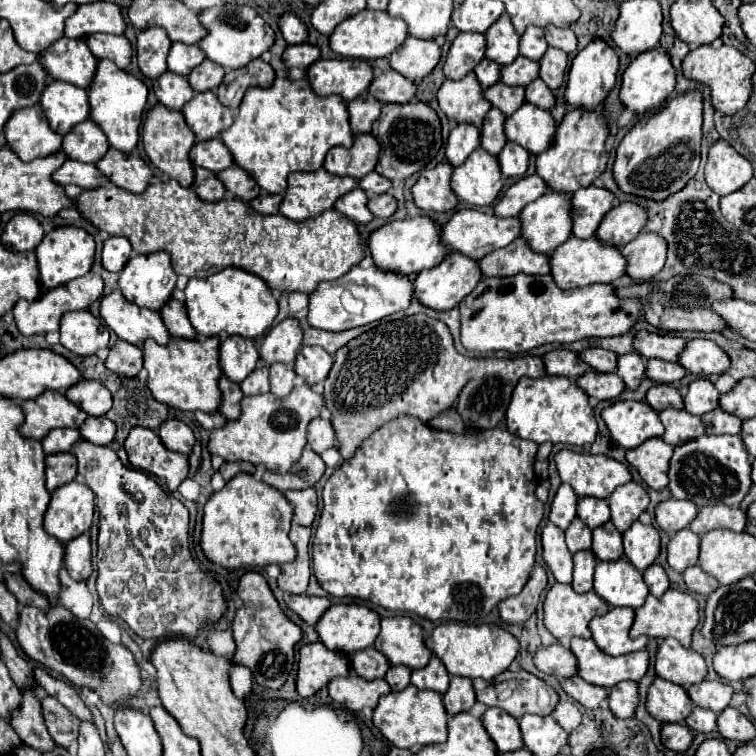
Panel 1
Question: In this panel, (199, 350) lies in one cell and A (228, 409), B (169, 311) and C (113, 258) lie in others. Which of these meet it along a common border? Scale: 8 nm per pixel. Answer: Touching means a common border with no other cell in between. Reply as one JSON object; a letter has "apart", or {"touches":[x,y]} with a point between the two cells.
{"A":{"touches":[221,392]},"B":{"touches":[184,338]},"C":"apart"}

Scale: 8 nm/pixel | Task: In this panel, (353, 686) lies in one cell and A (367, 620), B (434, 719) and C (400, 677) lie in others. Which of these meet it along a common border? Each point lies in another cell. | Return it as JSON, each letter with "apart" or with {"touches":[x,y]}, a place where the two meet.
{"A":"apart","B":{"touches":[379,698]},"C":{"touches":[388,683]}}

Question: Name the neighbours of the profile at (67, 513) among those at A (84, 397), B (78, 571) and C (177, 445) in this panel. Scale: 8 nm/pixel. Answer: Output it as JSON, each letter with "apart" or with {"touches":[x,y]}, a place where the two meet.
{"A":"apart","B":{"touches":[75,537]},"C":"apart"}

